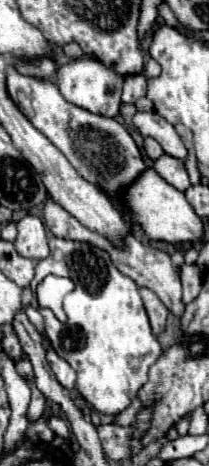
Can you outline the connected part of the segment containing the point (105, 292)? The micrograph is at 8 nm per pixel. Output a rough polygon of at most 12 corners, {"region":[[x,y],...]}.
{"region":[[54,236],[34,280],[70,278],[46,338],[116,416],[162,354],[138,286],[100,248]]}

